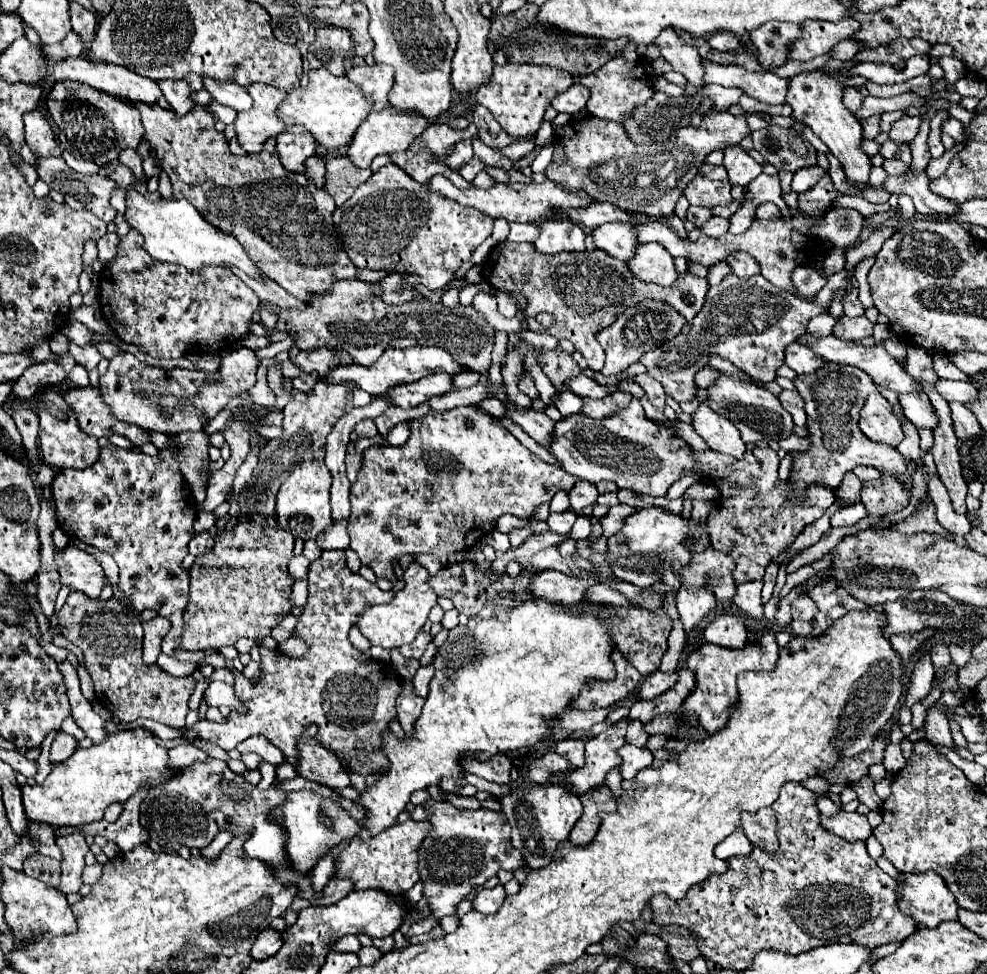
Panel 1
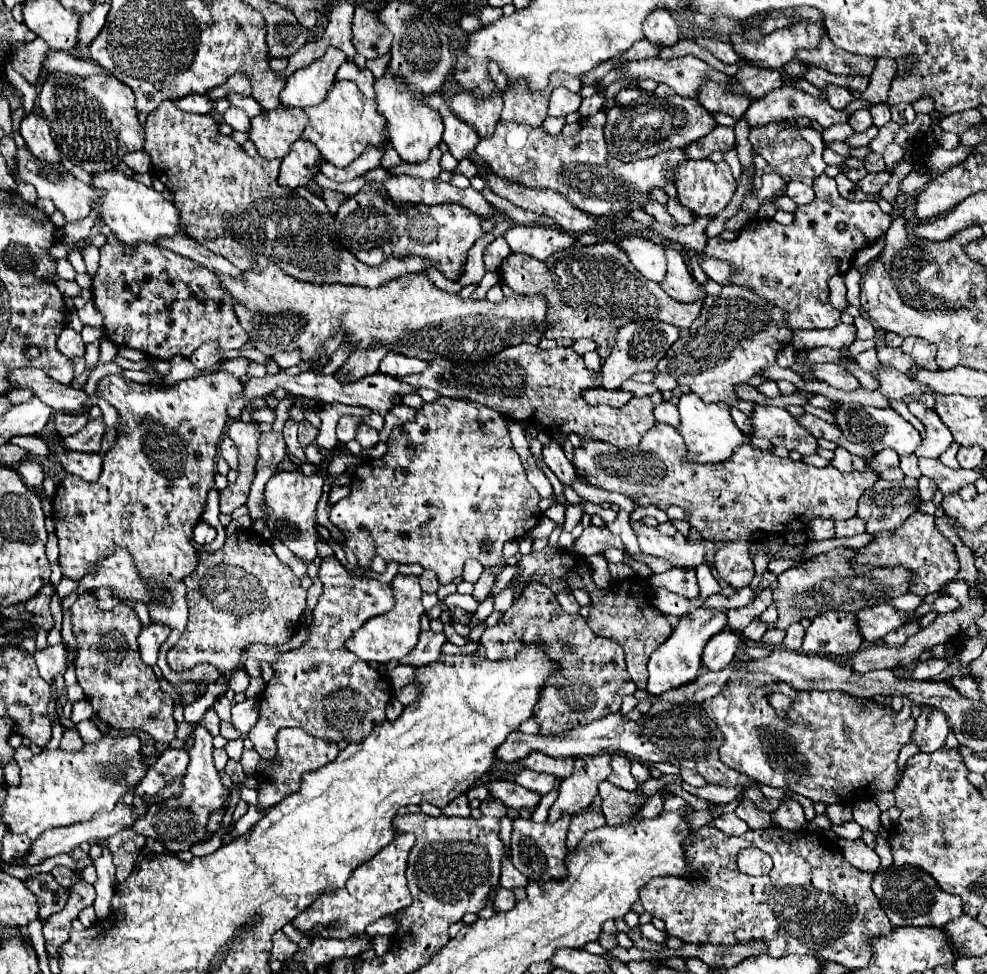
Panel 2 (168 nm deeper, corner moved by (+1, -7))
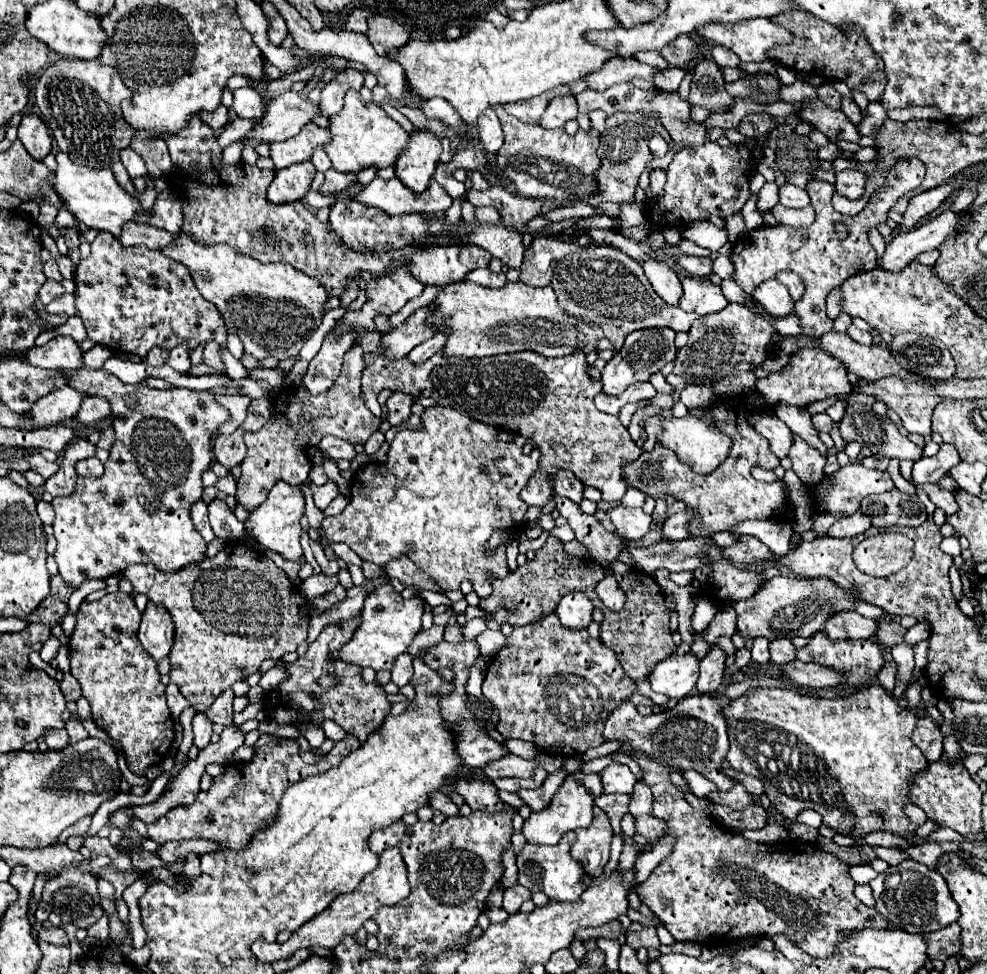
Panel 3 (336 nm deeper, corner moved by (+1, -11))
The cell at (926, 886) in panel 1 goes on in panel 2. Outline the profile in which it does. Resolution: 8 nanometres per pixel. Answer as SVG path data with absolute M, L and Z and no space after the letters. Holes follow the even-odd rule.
M914 866L878 870L876 882L872 882L872 890L884 904L884 912L888 914L890 922L896 928L900 928L900 926L944 928L948 922L952 922L964 914L960 898L940 890L940 886L936 886L934 878L928 878L928 874L924 874L922 870L916 870Z

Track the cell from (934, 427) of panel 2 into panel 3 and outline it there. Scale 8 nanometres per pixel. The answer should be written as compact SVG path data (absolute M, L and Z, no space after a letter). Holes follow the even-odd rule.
M940 444L940 452L932 458L922 458L914 462L914 470L912 470L912 478L918 484L926 484L926 482L938 482L942 476L948 474L948 470L952 466L956 466L960 462L960 456L956 452L954 446L948 444Z

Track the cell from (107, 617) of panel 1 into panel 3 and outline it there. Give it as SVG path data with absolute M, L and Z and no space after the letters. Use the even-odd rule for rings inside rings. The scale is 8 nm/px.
M106 594L94 602L82 602L76 628L70 636L72 676L80 682L84 698L92 706L92 718L110 738L118 740L132 774L144 776L146 768L160 764L174 742L174 724L166 706L158 664L138 642L140 610L130 594Z

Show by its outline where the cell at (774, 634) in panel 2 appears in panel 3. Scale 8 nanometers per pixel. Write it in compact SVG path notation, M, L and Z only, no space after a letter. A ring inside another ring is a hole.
M756 638L750 652L752 652L752 662L754 662L754 664L766 664L766 662L770 662L768 640L766 640L766 638Z

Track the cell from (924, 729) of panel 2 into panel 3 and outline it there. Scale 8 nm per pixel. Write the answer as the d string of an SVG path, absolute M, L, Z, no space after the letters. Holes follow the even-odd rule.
M928 716L918 718L918 726L912 734L912 740L916 742L916 746L922 750L922 754L926 756L928 762L938 762L942 756L942 732L938 730L936 722Z

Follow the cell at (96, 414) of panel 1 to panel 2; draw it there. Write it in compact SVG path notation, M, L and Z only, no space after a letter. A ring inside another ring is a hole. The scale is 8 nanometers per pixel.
M58 412L54 416L54 430L60 434L60 436L72 436L76 432L80 432L86 422L88 422L90 414L88 412L78 412L78 414L64 414L64 412Z

